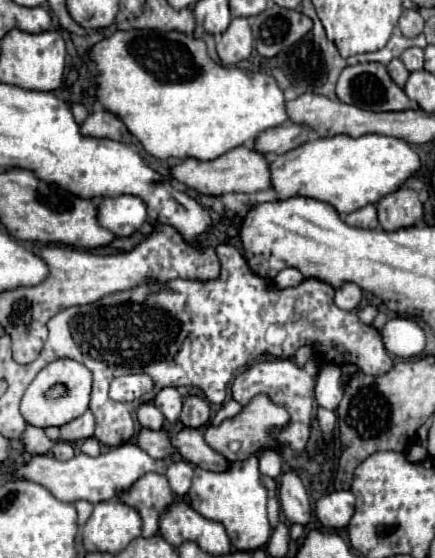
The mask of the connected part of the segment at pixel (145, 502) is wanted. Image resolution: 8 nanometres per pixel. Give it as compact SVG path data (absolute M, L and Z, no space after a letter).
M150 473L138 479L130 489L118 493L118 501L134 507L142 517L142 537L152 537L158 533L158 511L174 499L166 475Z

